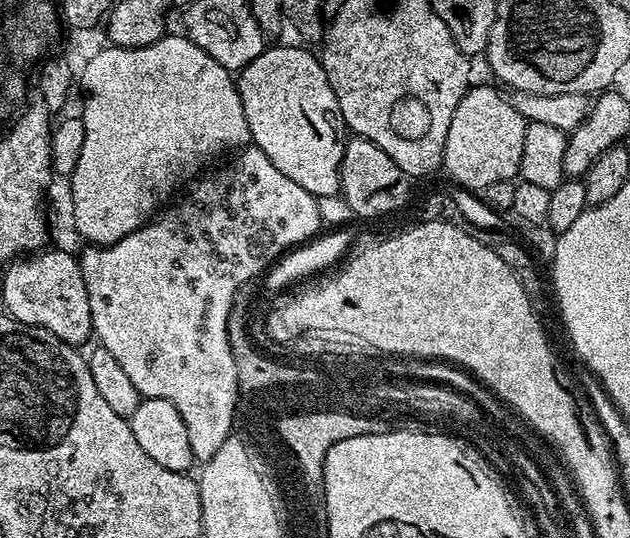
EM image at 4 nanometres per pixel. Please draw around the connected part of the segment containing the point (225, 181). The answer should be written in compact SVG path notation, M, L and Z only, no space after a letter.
M247 145L235 155L238 156L234 163L211 175L203 174L179 203L171 202L145 227L138 227L128 237L109 245L83 246L78 259L88 289L97 342L120 361L124 373L128 373L142 396L166 399L176 405L199 464L215 456L236 426L238 379L237 363L229 344L230 300L240 295L242 283L253 275L261 276L291 248L317 236L323 226L315 195L300 189L296 181L288 181L263 151Z

